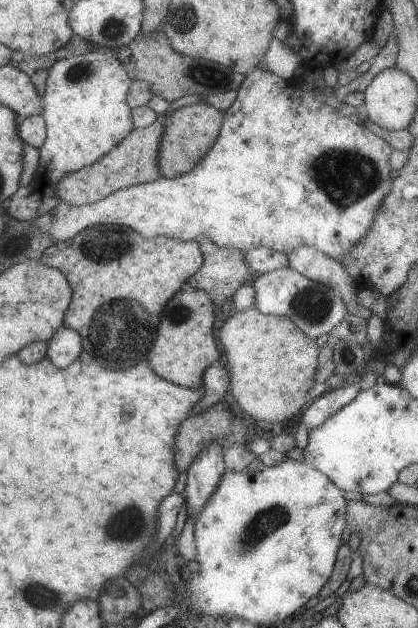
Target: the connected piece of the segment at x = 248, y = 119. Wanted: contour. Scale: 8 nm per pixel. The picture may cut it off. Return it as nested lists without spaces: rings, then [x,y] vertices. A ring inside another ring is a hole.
[[[258,66],[243,76],[243,80],[237,89],[234,101],[223,112],[223,120],[212,147],[203,155],[203,158],[194,166],[192,171],[187,171],[186,175],[176,177],[172,181],[166,181],[164,177],[154,181],[154,183],[146,183],[146,185],[134,185],[128,187],[124,191],[116,191],[112,195],[107,195],[104,199],[97,202],[73,206],[64,202],[58,202],[50,211],[39,215],[37,218],[28,223],[32,229],[46,230],[54,239],[59,242],[70,239],[80,230],[93,225],[104,225],[104,223],[112,223],[112,225],[124,225],[128,229],[134,229],[136,233],[140,233],[142,237],[164,236],[167,238],[178,239],[178,241],[186,241],[188,239],[197,240],[200,237],[209,239],[221,248],[232,248],[241,252],[247,252],[252,248],[265,247],[275,252],[289,254],[299,247],[307,247],[340,262],[345,252],[351,248],[364,234],[368,231],[372,218],[375,216],[377,207],[380,207],[384,196],[390,191],[390,184],[393,177],[393,171],[389,166],[389,155],[392,148],[378,136],[372,134],[357,117],[346,117],[331,106],[328,106],[324,100],[327,92],[321,92],[313,88],[310,84],[292,80],[287,81],[278,77],[275,73],[264,69],[264,66]]]

